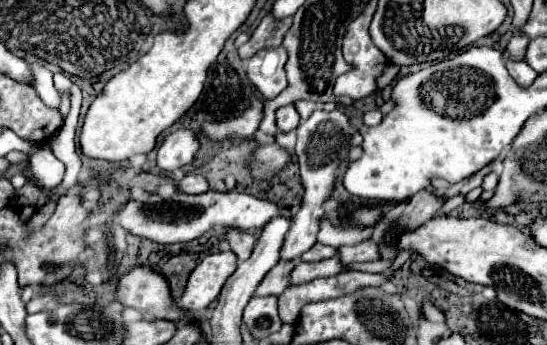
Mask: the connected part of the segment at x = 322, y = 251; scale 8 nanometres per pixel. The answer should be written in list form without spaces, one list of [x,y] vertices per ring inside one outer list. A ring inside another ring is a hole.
[[[317,243],[317,245],[311,247],[311,251],[307,251],[307,253],[301,255],[301,261],[323,261],[323,259],[335,257],[335,253],[337,253],[337,249],[327,247],[323,243]]]

